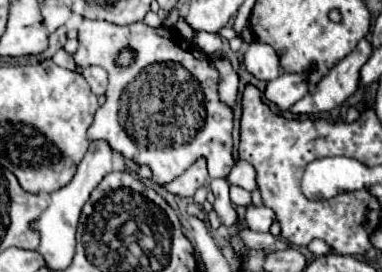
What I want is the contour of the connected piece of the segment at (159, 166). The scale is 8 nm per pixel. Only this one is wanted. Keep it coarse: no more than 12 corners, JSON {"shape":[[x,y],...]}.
{"shape":[[81,22],[79,66],[107,70],[87,138],[159,186],[199,156],[233,166],[233,112],[173,28]]}

